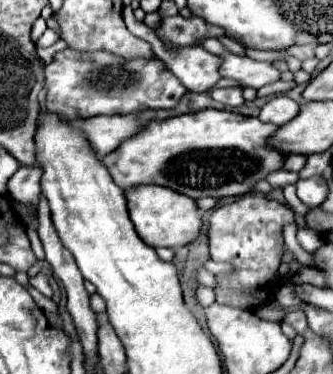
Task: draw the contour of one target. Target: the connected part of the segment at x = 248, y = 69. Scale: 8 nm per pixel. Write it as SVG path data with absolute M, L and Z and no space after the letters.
M206 38L202 44L208 52L216 54L222 60L220 74L224 78L234 78L242 86L250 88L262 88L266 84L278 82L280 80L280 70L272 62L256 62L248 56L238 56L232 54L220 40L216 38Z

